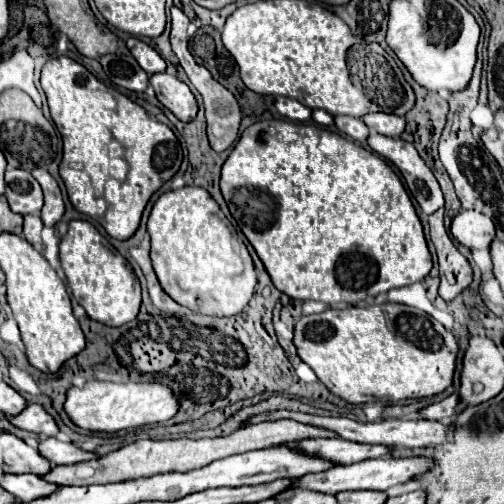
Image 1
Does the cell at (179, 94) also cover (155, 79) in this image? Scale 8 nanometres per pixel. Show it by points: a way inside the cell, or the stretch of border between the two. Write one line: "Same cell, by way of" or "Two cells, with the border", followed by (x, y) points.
Same cell, by way of (170, 88)

